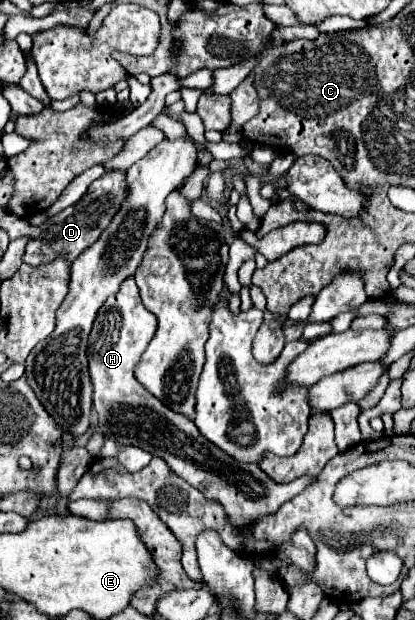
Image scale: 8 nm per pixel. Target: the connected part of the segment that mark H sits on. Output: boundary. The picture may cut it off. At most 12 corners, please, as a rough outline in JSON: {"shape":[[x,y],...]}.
{"shape":[[135,279],[101,307],[87,359],[97,427],[165,459],[251,529],[279,485],[225,455],[135,379],[157,319]]}

